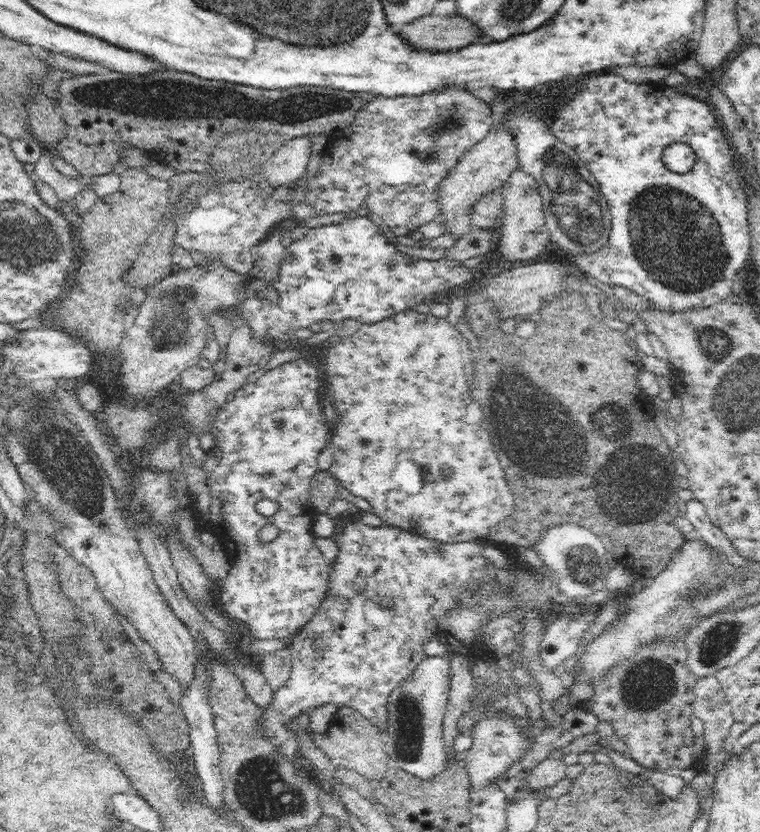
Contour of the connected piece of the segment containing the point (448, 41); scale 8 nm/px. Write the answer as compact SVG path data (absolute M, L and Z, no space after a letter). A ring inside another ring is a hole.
M440 9L438 12L420 16L416 20L407 24L400 30L400 35L412 45L412 47L420 50L428 51L457 51L472 42L478 41L480 36L480 27L476 23L470 21L468 17L452 15L448 10Z

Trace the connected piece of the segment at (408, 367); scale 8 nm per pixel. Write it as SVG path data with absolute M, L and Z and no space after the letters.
M402 311L380 322L362 323L356 333L328 347L326 362L326 382L329 382L328 386L334 390L332 402L338 408L338 421L330 430L329 444L333 459L329 471L354 496L366 499L371 504L373 513L383 522L382 524L442 543L454 544L487 537L496 525L512 514L514 493L508 487L504 470L500 468L500 461L490 442L488 430L484 428L484 414L480 410L480 404L470 394L475 372L472 349L468 339L450 323L450 318L438 318L430 312L424 314L417 311Z

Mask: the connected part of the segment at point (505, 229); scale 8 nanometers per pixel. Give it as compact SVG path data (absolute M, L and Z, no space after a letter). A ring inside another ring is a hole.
M517 168L511 172L507 183L500 188L503 196L503 213L500 216L501 237L497 248L504 258L511 261L531 260L544 251L549 238L549 230L545 224L543 198L539 186L532 175Z

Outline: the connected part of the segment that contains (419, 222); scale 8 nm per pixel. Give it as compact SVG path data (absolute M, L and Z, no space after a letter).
M447 87L437 91L436 93L422 94L421 96L404 96L387 98L384 96L377 96L371 102L368 102L364 109L359 111L359 114L354 118L354 122L350 126L335 130L330 134L330 147L322 156L322 164L320 164L320 172L314 178L298 178L293 185L296 189L303 192L306 189L306 201L314 206L319 214L336 214L336 213L350 213L359 212L363 216L368 216L374 222L384 224L390 227L394 234L412 233L434 220L438 220L441 216L440 205L438 205L438 186L440 182L447 178L448 172L456 166L456 163L468 153L476 144L479 144L489 134L490 128L496 120L495 112L492 110L491 104L486 104L484 100L476 98L474 94L463 89L456 89L456 87Z

